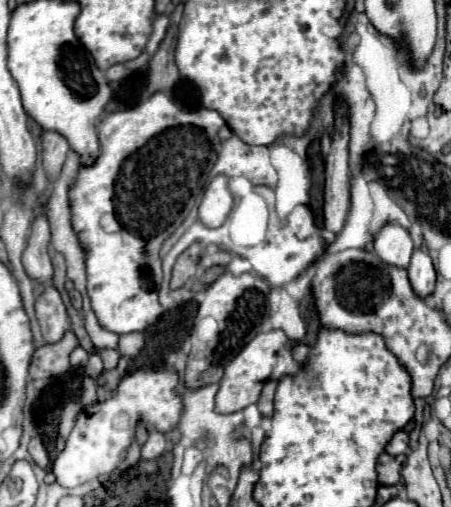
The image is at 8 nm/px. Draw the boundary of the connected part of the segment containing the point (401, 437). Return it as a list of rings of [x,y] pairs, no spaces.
[[[405,431],[395,433],[385,451],[387,451],[389,455],[393,455],[393,457],[397,457],[397,455],[401,455],[401,453],[407,453],[407,451],[409,451],[409,435],[407,435]]]

